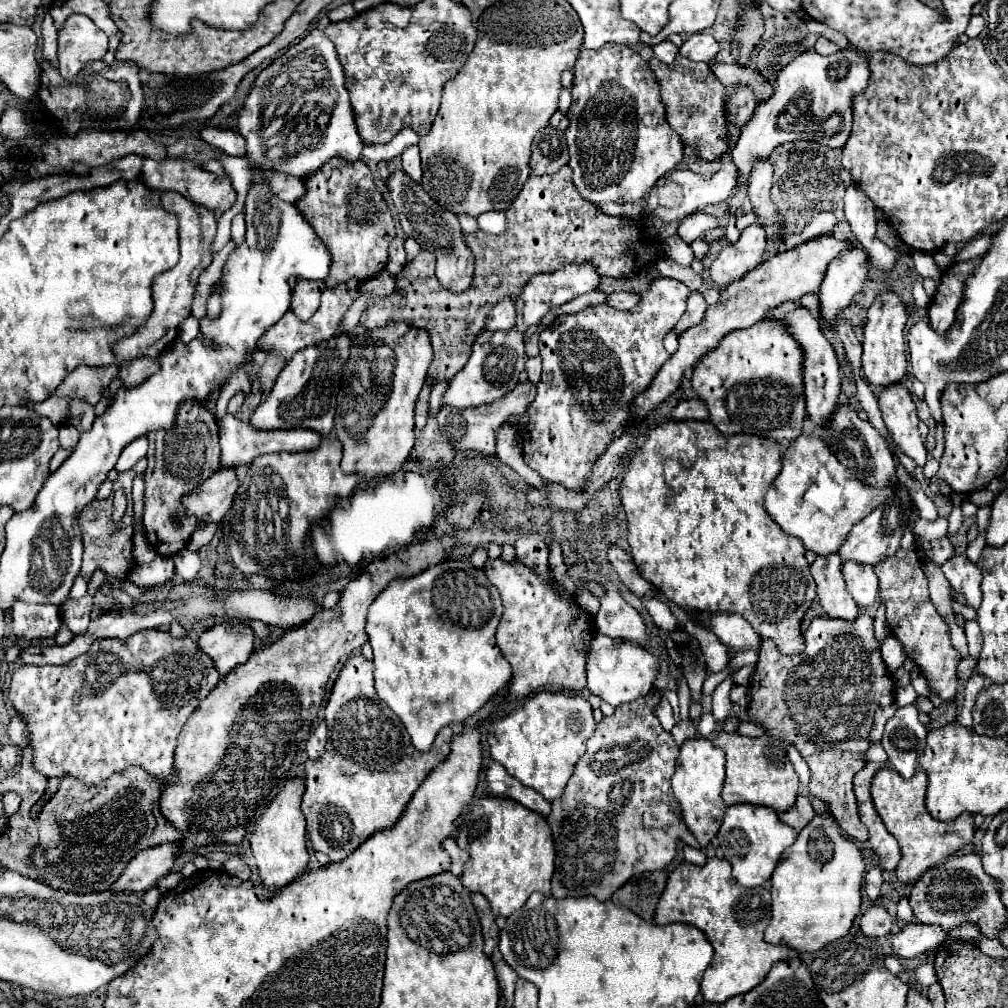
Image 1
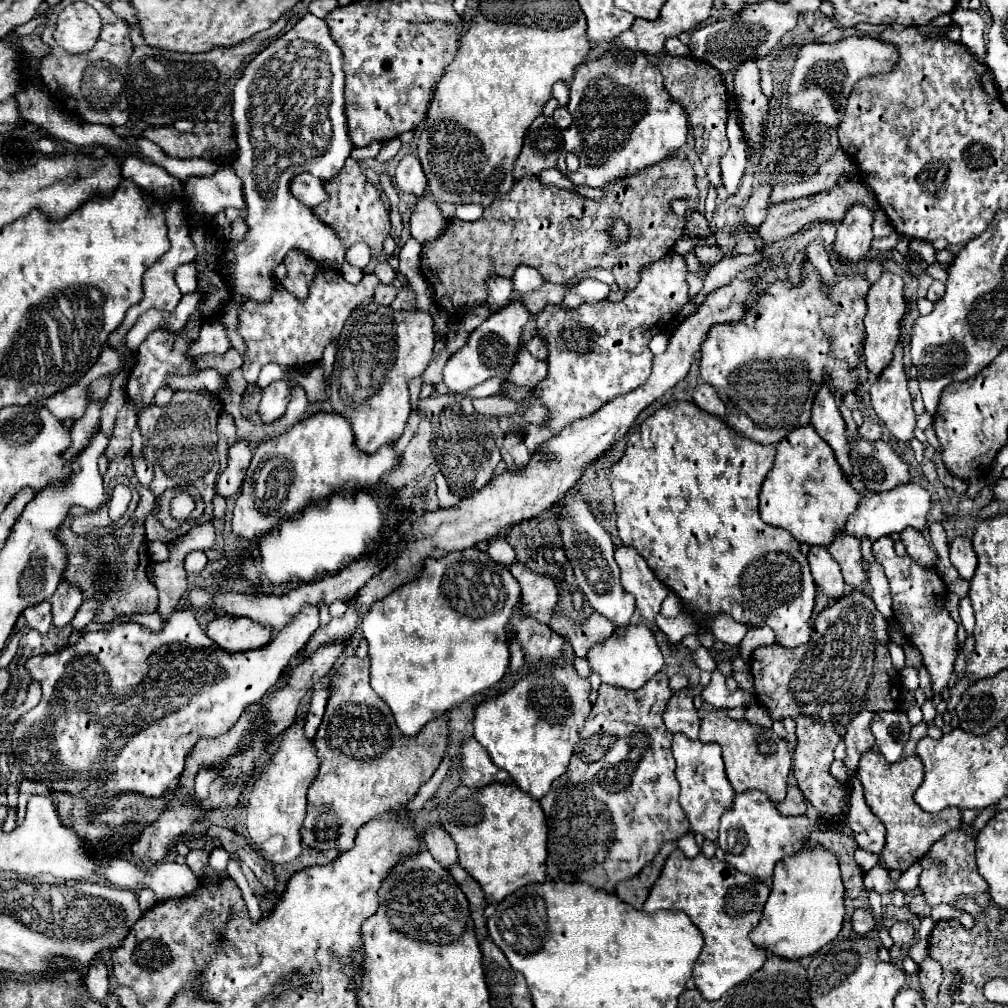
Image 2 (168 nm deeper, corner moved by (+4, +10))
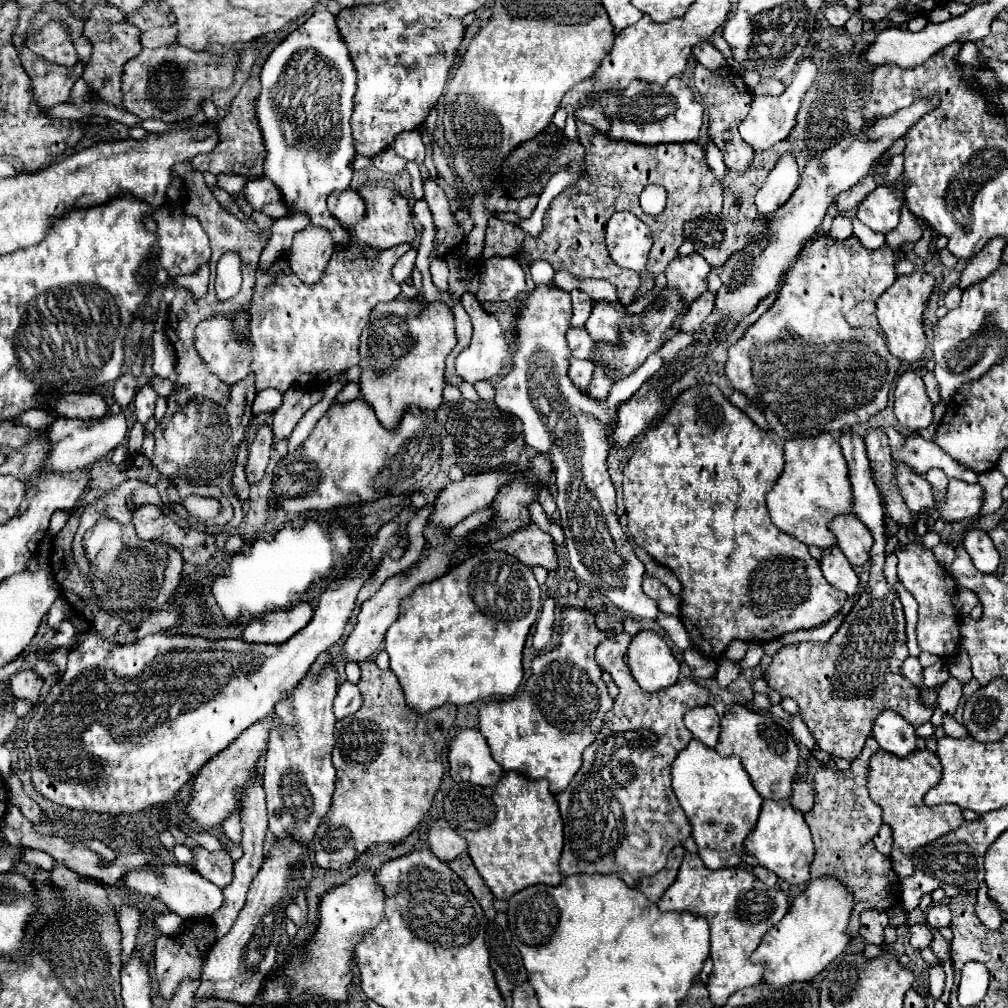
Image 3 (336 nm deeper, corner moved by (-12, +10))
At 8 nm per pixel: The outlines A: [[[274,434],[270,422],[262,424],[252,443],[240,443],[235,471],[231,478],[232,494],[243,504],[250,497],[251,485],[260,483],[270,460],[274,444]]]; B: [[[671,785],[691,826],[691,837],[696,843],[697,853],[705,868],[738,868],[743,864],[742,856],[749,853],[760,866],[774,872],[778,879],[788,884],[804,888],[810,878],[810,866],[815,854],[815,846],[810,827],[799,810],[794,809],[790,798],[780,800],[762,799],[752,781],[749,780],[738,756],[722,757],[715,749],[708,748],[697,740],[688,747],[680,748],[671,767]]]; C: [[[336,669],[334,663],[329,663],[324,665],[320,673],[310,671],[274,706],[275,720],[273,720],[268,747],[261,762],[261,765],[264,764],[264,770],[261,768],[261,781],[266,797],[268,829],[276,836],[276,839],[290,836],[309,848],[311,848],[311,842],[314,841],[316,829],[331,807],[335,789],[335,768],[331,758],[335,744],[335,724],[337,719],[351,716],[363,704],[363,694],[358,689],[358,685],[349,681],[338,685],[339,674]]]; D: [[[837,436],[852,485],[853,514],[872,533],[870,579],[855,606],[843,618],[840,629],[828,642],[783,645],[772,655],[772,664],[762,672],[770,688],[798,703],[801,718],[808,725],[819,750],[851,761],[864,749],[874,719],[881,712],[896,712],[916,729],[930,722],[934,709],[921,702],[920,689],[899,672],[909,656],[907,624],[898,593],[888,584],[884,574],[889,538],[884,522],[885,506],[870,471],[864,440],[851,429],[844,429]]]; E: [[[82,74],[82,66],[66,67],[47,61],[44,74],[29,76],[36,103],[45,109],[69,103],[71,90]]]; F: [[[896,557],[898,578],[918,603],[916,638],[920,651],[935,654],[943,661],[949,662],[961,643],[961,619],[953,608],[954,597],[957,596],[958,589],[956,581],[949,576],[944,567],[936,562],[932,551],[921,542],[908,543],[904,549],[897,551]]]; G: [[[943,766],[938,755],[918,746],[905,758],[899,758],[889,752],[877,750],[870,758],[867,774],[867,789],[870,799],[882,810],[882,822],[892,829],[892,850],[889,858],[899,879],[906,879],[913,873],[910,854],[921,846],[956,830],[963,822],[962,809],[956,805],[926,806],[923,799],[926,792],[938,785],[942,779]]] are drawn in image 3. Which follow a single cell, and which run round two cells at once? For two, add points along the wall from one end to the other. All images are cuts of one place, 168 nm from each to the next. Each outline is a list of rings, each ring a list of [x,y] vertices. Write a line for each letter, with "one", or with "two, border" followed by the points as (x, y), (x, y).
A: two, border (248, 444), (244, 470), (246, 478), (251, 484)
B: two, border (764, 799), (761, 803), (755, 826), (746, 839), (745, 848), (747, 852)
C: two, border (339, 686), (332, 700), (332, 711), (337, 718)
D: one
E: one
F: one
G: one

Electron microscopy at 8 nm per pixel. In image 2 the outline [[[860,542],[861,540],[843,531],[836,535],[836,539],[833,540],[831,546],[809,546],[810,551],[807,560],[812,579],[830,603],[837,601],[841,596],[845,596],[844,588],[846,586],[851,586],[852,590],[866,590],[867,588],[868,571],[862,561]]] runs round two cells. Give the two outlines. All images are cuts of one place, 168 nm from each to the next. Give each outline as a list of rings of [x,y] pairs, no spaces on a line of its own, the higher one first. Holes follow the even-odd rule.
[[[843,531],[836,535],[831,546],[827,546],[832,558],[839,564],[847,586],[852,590],[866,590],[868,571],[860,553],[861,540]]]
[[[809,546],[807,555],[808,565],[812,579],[817,587],[822,590],[830,603],[833,603],[845,596],[846,583],[843,578],[839,564],[832,558],[827,547]]]

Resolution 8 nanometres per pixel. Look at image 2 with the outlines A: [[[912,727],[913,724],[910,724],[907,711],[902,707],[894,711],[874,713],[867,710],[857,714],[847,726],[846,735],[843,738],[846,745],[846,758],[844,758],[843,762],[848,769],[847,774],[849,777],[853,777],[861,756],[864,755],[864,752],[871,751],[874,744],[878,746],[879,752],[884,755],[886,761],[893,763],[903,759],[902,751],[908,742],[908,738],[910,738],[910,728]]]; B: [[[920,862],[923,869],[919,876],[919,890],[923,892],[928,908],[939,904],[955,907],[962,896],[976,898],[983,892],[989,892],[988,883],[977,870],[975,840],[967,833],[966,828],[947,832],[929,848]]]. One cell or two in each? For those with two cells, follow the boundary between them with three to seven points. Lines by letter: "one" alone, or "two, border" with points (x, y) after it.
A: two, border (875, 713), (870, 725), (875, 743)
B: one

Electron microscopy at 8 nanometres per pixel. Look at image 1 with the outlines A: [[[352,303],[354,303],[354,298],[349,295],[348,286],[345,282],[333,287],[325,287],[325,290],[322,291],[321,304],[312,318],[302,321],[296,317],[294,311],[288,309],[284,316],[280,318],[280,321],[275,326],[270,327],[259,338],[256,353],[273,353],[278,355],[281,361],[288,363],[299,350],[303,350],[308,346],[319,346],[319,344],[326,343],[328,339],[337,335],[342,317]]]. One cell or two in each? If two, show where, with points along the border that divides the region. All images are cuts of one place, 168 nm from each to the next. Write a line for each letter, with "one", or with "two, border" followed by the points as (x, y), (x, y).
A: one

